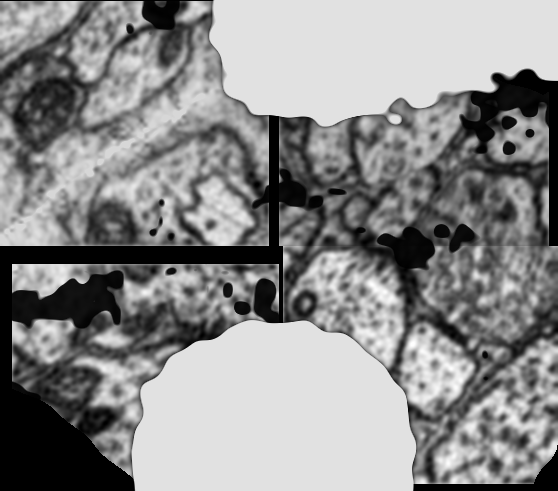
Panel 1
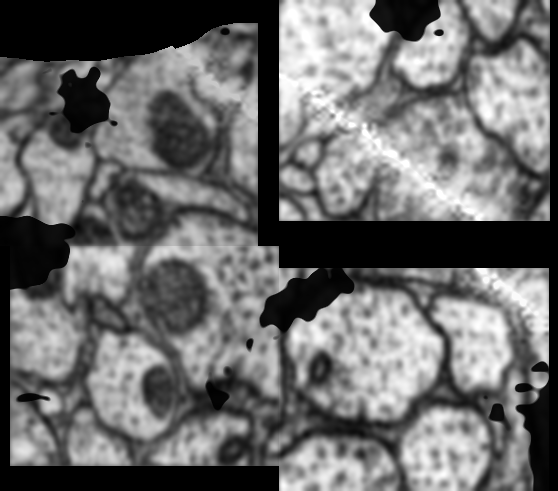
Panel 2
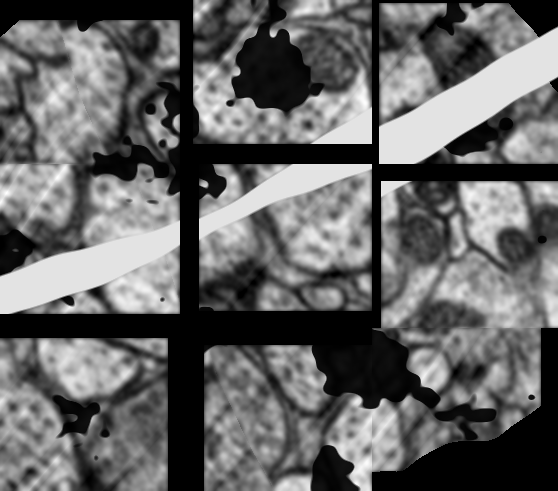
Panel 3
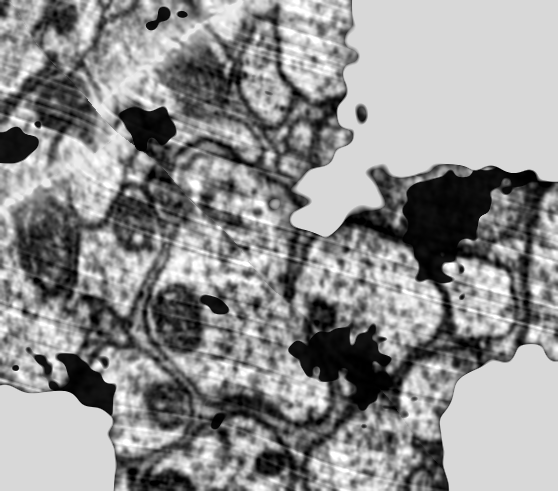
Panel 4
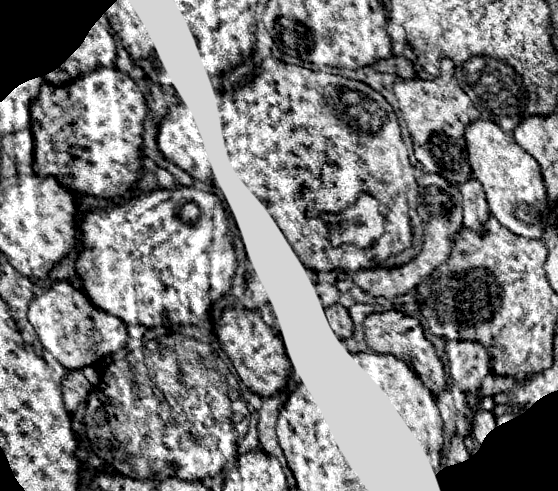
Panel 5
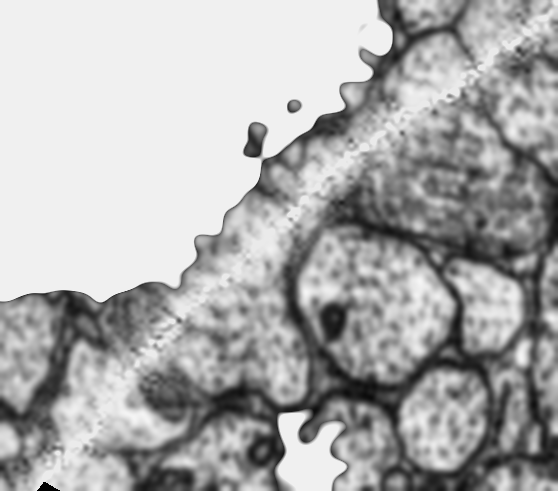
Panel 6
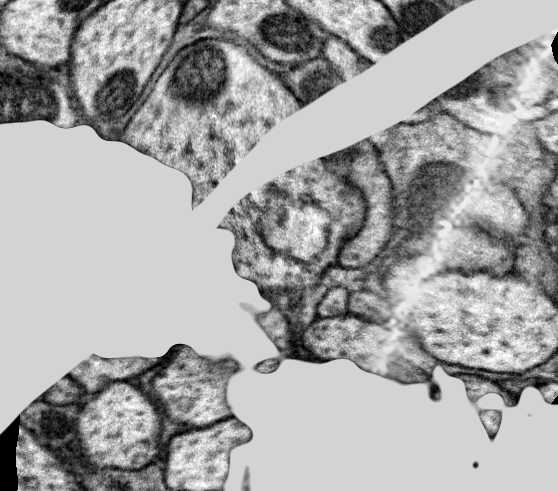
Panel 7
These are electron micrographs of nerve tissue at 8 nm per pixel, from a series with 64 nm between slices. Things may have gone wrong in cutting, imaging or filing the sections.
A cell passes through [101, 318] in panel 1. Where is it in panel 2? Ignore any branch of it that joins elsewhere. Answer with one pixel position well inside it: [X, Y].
[131, 392]

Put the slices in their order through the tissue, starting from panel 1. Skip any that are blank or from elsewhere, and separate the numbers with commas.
1, 7, 5, 4, 3, 6, 2

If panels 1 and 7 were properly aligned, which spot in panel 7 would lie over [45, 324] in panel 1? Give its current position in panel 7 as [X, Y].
[107, 44]

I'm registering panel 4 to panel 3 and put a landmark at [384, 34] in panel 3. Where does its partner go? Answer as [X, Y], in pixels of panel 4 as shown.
[98, 321]

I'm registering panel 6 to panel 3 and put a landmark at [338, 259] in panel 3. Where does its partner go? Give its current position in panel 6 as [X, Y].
[253, 199]

